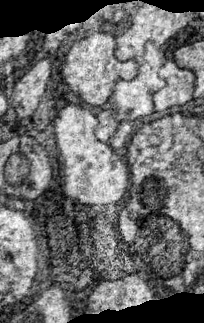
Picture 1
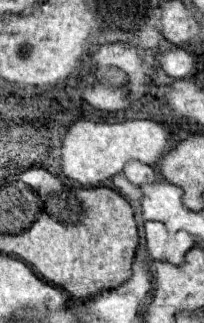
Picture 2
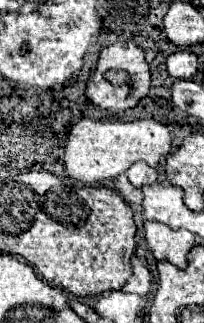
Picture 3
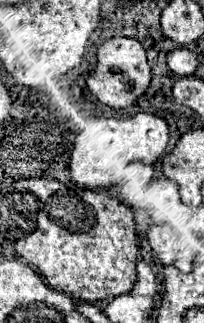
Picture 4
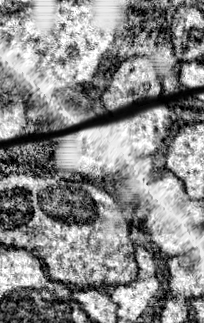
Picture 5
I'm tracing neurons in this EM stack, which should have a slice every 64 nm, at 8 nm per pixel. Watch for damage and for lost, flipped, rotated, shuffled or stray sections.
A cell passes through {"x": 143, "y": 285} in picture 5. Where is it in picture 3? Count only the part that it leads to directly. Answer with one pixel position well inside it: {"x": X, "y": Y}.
{"x": 122, "y": 307}

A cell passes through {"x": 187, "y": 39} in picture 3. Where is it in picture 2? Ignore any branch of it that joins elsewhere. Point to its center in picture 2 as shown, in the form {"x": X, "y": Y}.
{"x": 179, "y": 26}

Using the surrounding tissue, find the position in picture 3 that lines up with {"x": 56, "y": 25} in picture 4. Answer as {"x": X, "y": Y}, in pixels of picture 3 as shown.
{"x": 60, "y": 30}

